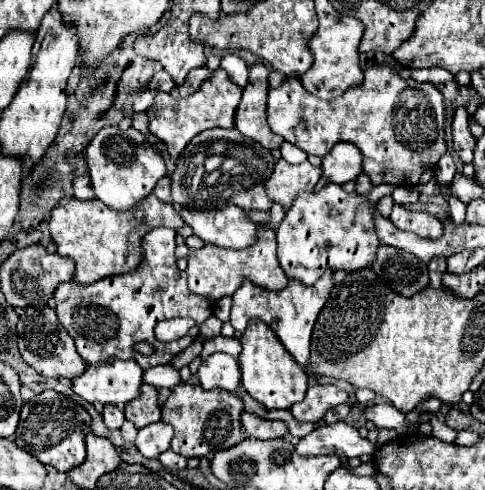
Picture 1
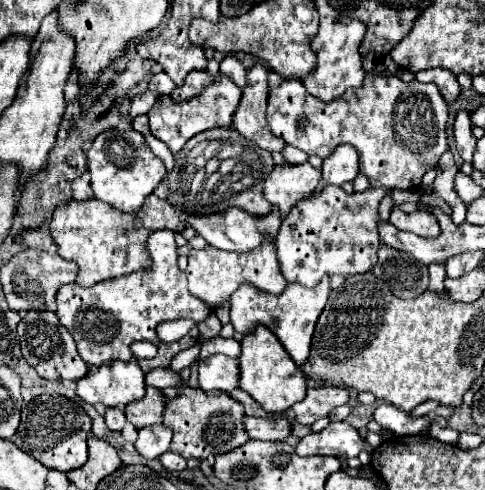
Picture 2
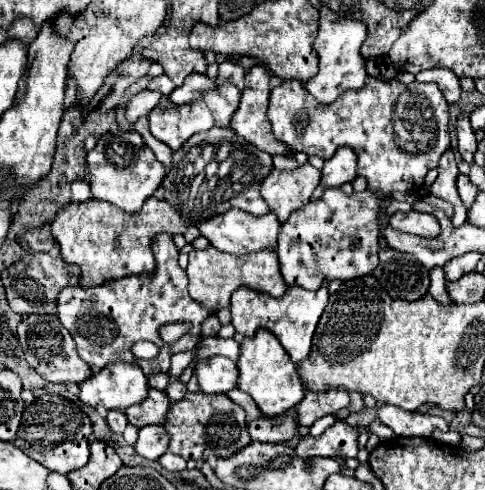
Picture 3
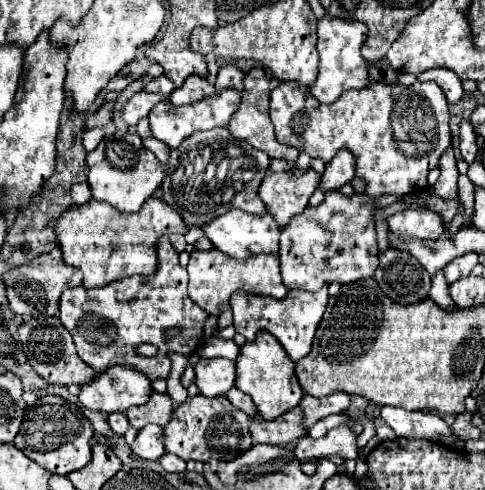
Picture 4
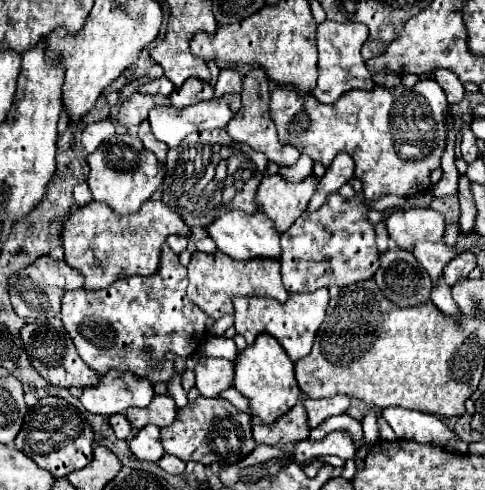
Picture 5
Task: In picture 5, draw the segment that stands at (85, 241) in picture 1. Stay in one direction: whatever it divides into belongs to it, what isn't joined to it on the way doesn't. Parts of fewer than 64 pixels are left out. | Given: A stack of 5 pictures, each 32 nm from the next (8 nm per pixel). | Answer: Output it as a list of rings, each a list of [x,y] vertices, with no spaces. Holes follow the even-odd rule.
[[[148,200],[140,212],[118,218],[110,208],[100,202],[90,202],[78,208],[62,226],[62,240],[66,252],[66,264],[84,276],[86,290],[102,290],[112,286],[120,278],[150,276],[156,272],[160,252],[168,236],[190,236],[190,228],[160,200]]]

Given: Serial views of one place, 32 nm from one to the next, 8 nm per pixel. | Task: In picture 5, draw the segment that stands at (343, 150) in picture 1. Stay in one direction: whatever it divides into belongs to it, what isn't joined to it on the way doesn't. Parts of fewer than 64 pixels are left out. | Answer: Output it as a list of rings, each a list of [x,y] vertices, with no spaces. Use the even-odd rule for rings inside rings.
[[[344,152],[338,154],[330,164],[330,168],[326,170],[324,178],[318,182],[318,188],[308,204],[308,210],[318,210],[326,202],[328,194],[338,192],[338,188],[344,186],[352,176],[354,176],[354,160]]]

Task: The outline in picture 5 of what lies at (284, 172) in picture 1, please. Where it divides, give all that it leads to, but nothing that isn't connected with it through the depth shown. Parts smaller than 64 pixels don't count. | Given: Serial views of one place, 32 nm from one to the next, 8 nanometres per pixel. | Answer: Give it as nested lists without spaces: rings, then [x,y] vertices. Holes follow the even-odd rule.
[[[278,174],[264,176],[256,192],[256,202],[260,204],[260,210],[274,222],[278,234],[286,232],[292,222],[306,210],[316,184],[318,182],[314,176],[308,176],[298,184],[286,182]]]

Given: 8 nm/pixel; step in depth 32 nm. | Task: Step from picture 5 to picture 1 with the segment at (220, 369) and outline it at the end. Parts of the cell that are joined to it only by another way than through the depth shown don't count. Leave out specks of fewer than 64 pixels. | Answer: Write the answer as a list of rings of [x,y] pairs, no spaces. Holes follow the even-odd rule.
[[[212,354],[202,360],[198,368],[198,380],[204,390],[226,390],[234,392],[240,386],[238,360],[228,354]]]

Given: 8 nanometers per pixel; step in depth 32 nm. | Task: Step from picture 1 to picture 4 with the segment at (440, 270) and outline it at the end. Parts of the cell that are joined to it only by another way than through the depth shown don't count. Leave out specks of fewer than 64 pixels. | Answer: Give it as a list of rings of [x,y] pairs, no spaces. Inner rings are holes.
[[[438,274],[438,278],[432,278],[432,296],[430,296],[440,308],[444,308],[444,310],[456,310],[456,304],[452,302],[452,298],[450,298],[450,292],[448,292],[448,284],[446,284],[446,280]]]

